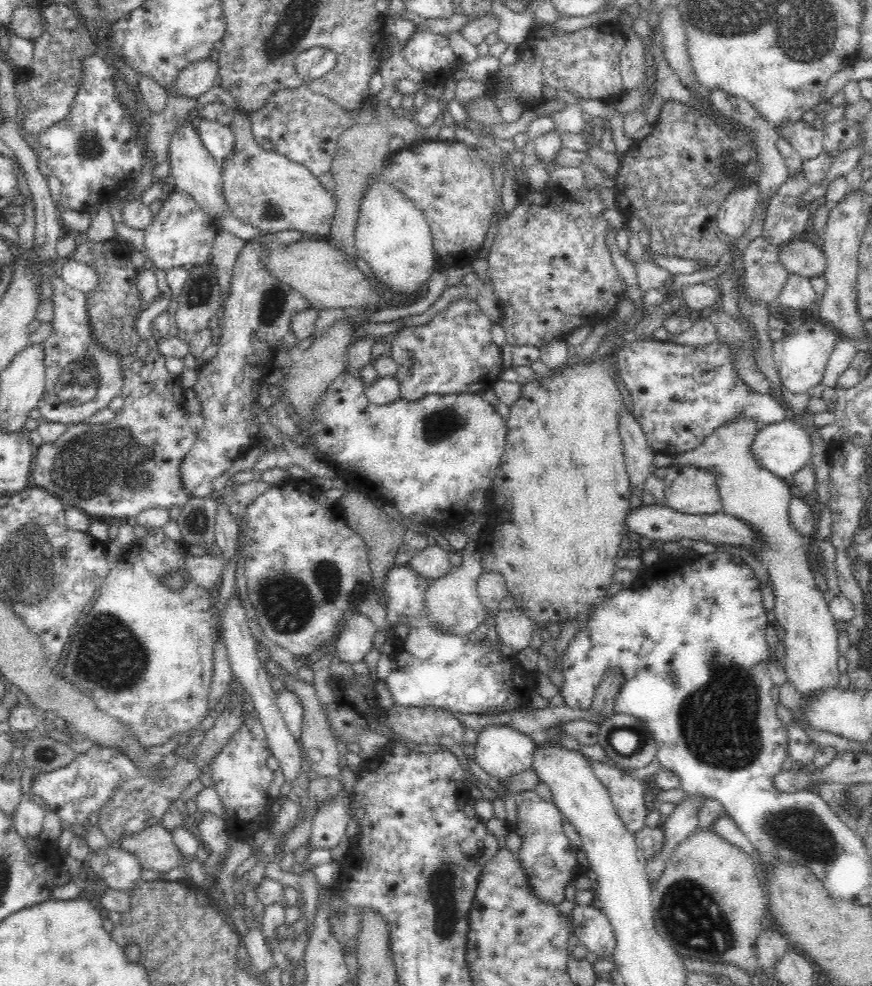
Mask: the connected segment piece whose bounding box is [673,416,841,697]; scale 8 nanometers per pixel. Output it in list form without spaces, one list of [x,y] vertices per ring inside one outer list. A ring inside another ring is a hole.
[[[738,416],[729,422],[716,428],[702,444],[692,450],[677,455],[673,464],[693,464],[702,470],[709,470],[714,474],[719,495],[721,498],[721,512],[730,517],[736,517],[750,525],[752,533],[756,535],[756,542],[748,548],[750,554],[758,559],[768,571],[768,582],[773,592],[773,614],[775,624],[785,630],[785,671],[789,680],[804,696],[816,694],[818,690],[824,690],[826,686],[838,684],[838,629],[836,621],[829,609],[829,600],[820,591],[814,581],[814,574],[810,567],[808,544],[809,538],[804,537],[791,523],[789,515],[789,502],[794,495],[794,490],[783,478],[772,474],[769,470],[762,468],[754,458],[751,446],[754,444],[760,432],[757,423],[749,418]]]

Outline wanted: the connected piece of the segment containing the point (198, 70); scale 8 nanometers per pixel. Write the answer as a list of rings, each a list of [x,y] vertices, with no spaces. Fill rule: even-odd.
[[[202,59],[182,69],[173,83],[170,95],[179,98],[197,98],[211,90],[218,75],[218,61]]]

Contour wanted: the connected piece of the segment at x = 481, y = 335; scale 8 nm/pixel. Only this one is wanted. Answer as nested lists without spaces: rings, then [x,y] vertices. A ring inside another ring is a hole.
[[[456,300],[424,326],[402,327],[392,336],[390,357],[398,364],[396,379],[401,386],[401,398],[418,400],[429,394],[485,393],[503,372],[501,348],[493,344],[493,323],[474,300]]]

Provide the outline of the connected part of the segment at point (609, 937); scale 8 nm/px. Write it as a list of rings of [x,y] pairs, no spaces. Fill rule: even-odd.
[[[592,904],[575,905],[570,916],[575,935],[588,951],[600,958],[613,952],[614,929],[599,909]]]

